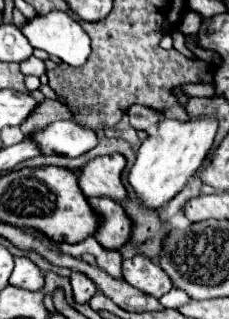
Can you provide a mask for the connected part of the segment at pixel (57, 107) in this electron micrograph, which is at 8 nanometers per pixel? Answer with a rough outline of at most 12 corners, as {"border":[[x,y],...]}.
{"border":[[46,100],[22,122],[24,136],[56,120],[72,120],[60,102]]}

